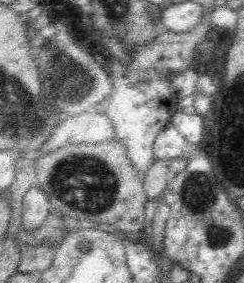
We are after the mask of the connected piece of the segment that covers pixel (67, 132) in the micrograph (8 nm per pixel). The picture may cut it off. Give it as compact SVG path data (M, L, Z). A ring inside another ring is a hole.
M81 114L76 118L61 120L52 130L52 134L40 148L31 155L37 159L46 153L50 154L66 144L77 145L82 143L96 144L112 140L114 129L110 119L104 114Z

